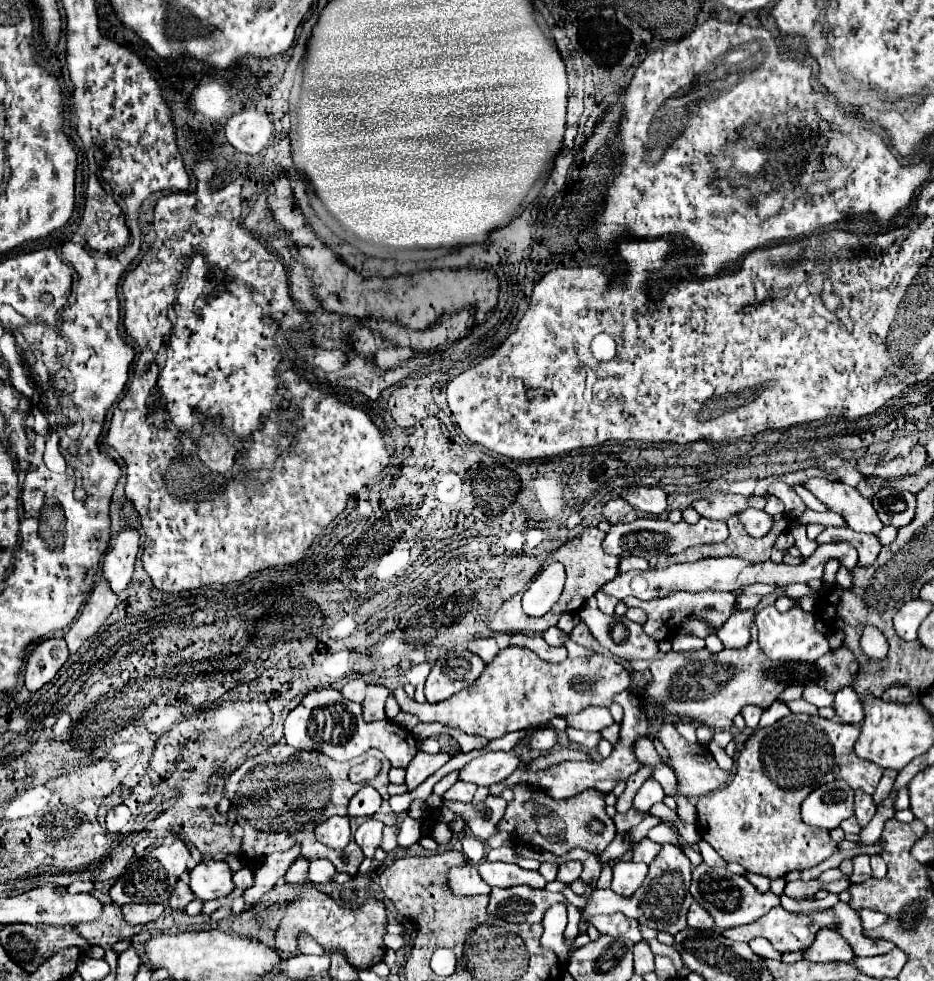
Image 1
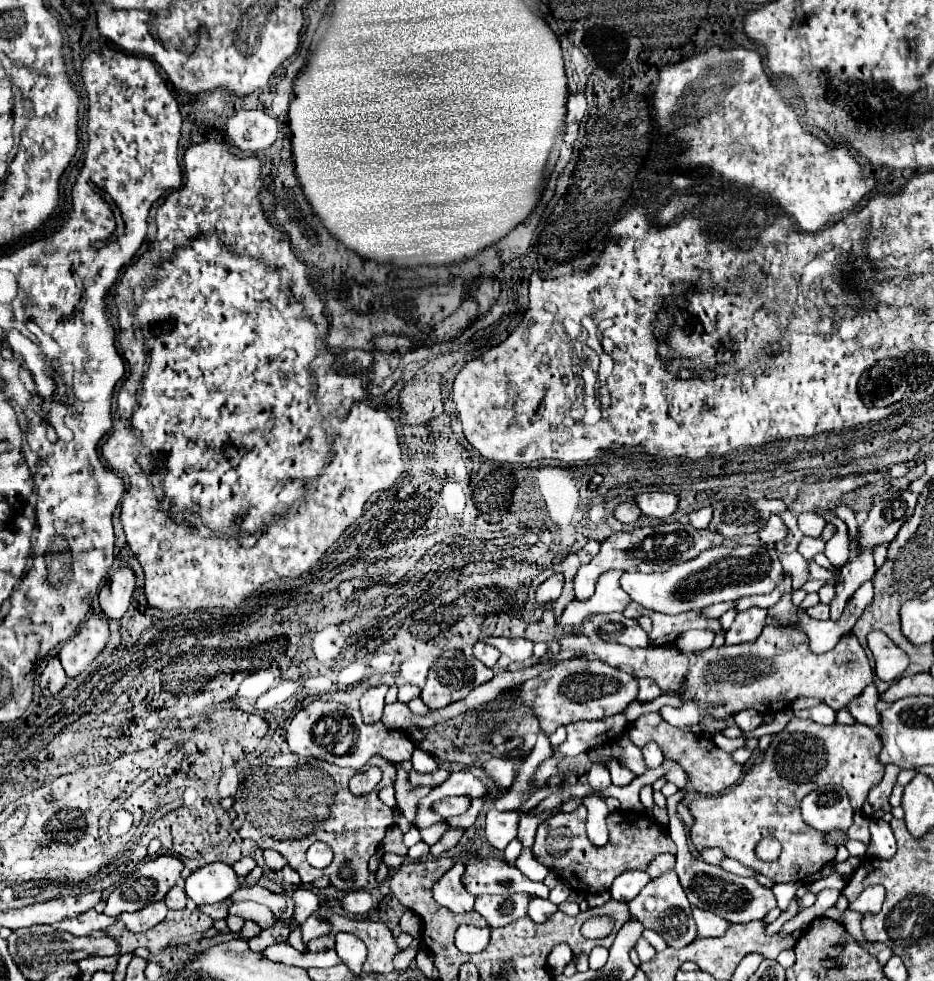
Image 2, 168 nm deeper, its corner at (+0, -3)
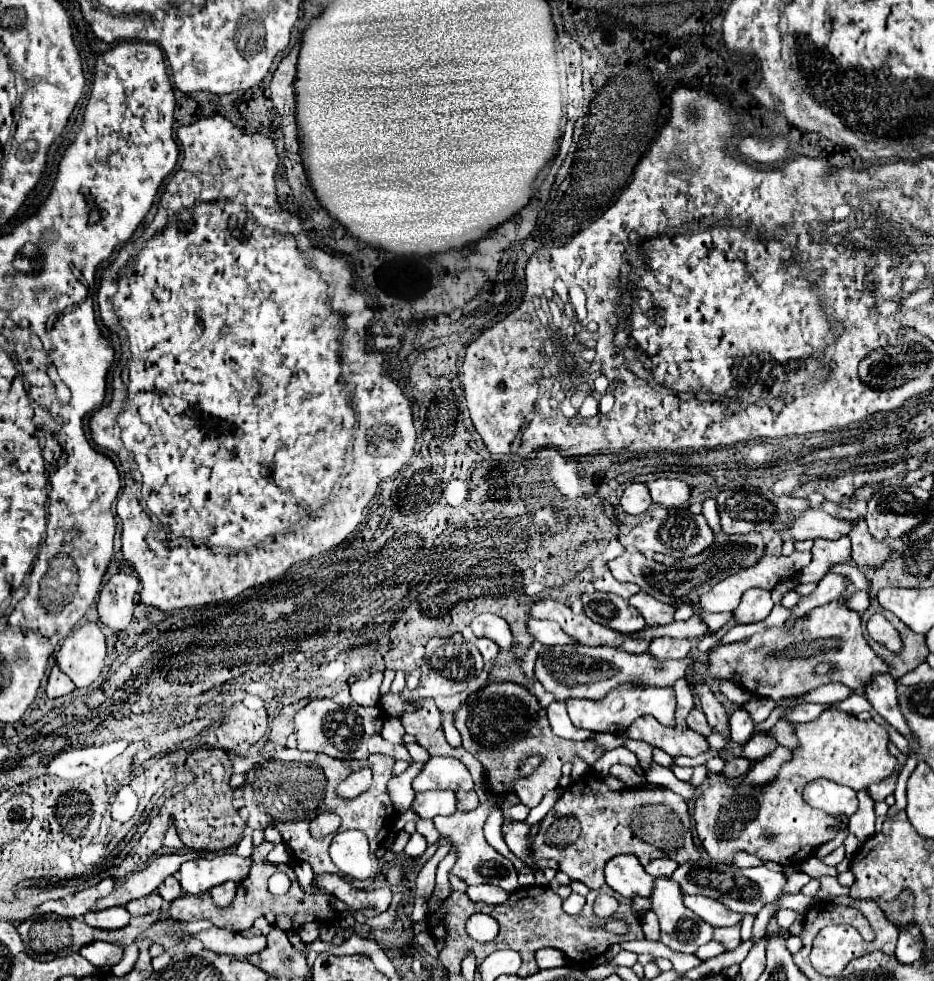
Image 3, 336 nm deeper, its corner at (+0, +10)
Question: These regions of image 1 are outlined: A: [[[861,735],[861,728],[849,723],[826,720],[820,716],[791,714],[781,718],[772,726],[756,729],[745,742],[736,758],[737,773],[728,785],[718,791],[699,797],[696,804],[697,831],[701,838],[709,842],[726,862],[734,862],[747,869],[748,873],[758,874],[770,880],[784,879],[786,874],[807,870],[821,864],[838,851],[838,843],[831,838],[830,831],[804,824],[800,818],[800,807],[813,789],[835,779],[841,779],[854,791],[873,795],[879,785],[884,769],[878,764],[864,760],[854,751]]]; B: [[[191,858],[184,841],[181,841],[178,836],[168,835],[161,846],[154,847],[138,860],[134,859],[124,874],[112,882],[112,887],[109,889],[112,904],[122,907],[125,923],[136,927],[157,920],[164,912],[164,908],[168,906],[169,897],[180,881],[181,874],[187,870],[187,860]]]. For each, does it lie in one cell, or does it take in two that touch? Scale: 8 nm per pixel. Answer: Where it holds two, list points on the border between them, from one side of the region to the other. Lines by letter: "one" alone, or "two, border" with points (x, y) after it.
A: one
B: two, border (121, 906), (134, 902), (155, 902), (160, 903), (164, 907)

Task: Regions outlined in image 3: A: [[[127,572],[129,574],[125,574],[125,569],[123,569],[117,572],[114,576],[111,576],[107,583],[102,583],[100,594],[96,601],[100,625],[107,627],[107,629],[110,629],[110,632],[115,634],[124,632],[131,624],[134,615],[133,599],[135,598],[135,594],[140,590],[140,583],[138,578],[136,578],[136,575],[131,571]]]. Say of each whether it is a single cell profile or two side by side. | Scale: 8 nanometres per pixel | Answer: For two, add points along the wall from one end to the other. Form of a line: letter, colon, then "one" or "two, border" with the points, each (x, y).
A: one

